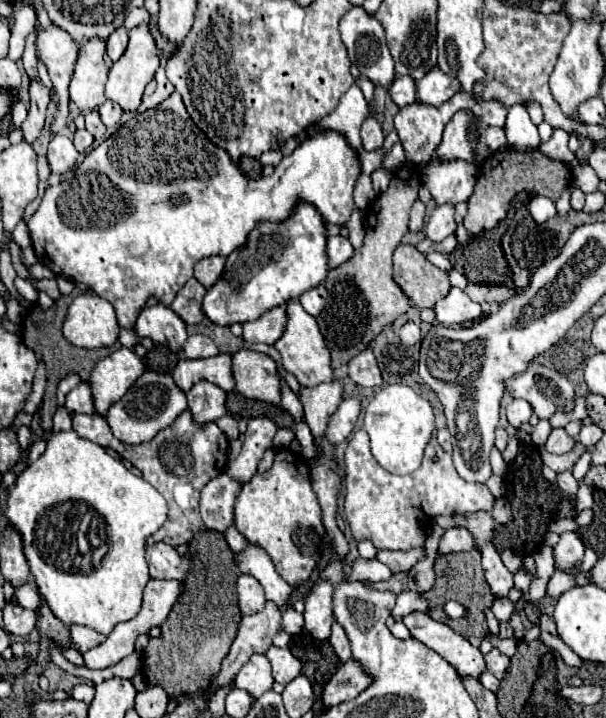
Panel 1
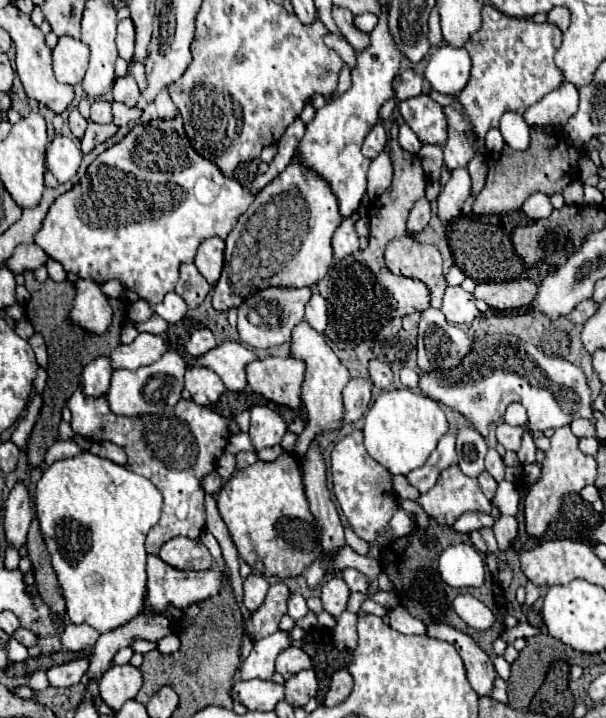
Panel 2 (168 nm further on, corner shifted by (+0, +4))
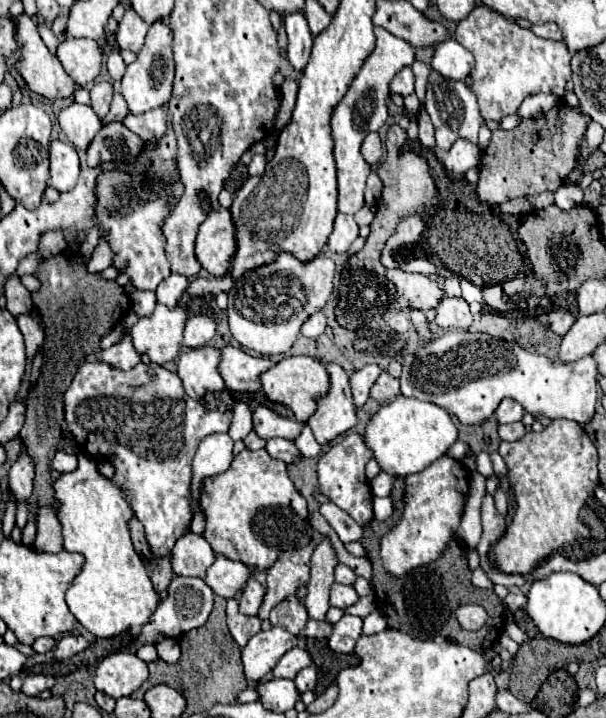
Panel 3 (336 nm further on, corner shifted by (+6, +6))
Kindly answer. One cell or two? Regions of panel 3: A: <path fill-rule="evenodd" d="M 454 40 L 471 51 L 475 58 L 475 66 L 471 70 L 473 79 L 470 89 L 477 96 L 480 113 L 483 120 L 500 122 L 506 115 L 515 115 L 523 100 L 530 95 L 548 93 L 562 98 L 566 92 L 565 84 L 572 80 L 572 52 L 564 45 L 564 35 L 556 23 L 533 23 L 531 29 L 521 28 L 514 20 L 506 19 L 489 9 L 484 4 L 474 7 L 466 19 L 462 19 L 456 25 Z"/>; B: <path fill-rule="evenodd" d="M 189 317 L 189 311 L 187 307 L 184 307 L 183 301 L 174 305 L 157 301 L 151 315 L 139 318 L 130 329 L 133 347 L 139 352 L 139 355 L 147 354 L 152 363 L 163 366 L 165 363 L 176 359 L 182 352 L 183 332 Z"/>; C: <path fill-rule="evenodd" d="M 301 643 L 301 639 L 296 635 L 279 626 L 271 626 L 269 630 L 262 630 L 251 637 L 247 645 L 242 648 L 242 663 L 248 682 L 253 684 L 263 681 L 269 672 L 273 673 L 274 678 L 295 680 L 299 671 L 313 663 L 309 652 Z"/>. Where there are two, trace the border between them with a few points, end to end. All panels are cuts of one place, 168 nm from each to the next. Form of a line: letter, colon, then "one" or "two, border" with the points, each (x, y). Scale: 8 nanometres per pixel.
A: two, border (530, 30), (540, 37), (548, 38), (551, 41), (563, 42)
B: one
C: two, border (300, 645), (293, 646), (274, 665), (271, 669), (272, 671)

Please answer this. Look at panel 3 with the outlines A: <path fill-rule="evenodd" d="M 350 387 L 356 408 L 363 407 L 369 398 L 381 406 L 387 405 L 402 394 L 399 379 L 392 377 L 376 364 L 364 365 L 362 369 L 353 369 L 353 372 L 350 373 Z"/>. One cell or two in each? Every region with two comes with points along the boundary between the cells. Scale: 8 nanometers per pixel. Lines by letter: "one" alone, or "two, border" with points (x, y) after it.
A: two, border (383, 370), (370, 387), (370, 397)

